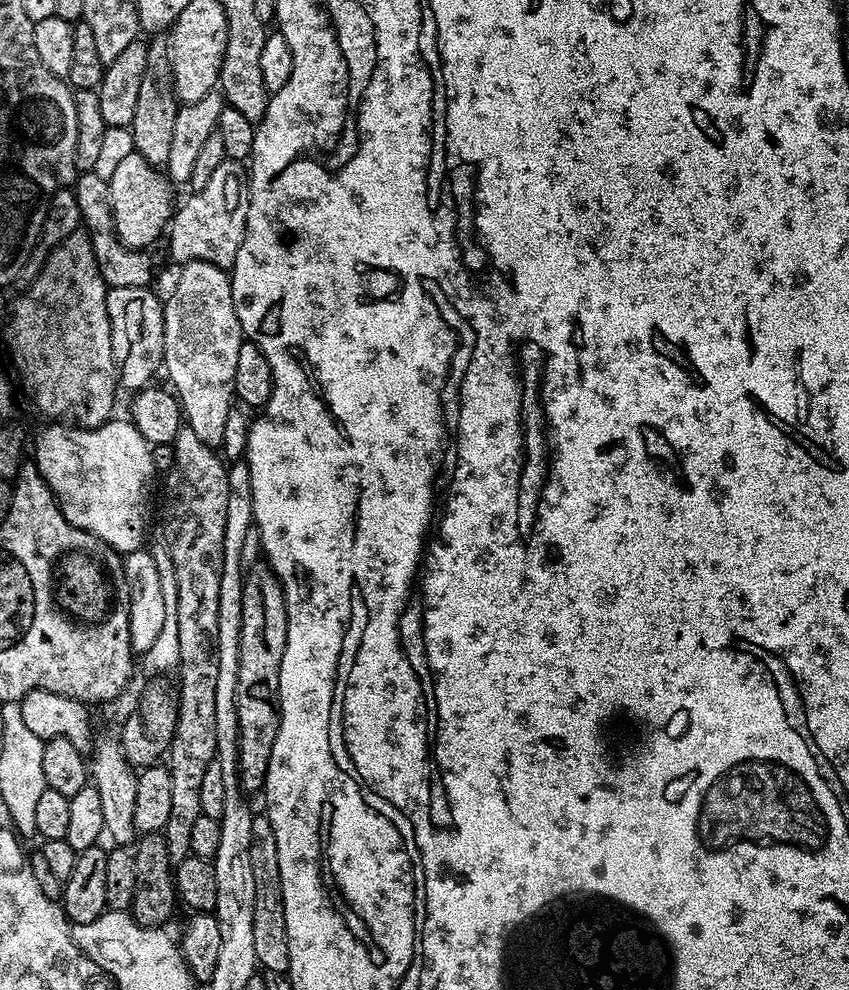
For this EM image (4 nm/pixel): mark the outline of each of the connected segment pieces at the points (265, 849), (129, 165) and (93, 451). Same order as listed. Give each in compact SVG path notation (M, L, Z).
M260 814L253 819L250 858L254 862L256 887L253 945L257 965L266 972L284 974L289 968L289 938L286 935L285 903L282 902L278 874L278 842L274 842L274 826L270 826L267 815Z
M133 151L126 155L126 158L120 162L114 170L114 174L108 179L108 196L112 199L112 213L116 219L116 233L120 236L120 241L128 248L135 248L137 250L148 250L151 249L151 244L159 238L160 235L165 235L166 229L172 223L172 217L174 215L174 203L172 204L172 190L174 190L174 184L172 180L168 178L167 175L157 165L151 164L146 157L142 155L141 152Z
M114 418L98 428L85 428L72 422L49 425L43 429L44 460L48 460L48 476L60 480L60 492L56 498L66 519L100 537L118 553L139 553L148 532L148 491L152 488L152 479L158 476L153 445L127 419Z

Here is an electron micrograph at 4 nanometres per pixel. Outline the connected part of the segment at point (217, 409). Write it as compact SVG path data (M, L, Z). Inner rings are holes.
M191 260L180 272L176 292L165 303L164 370L174 384L187 425L202 442L217 449L225 440L226 419L236 400L234 377L244 335L225 269Z

